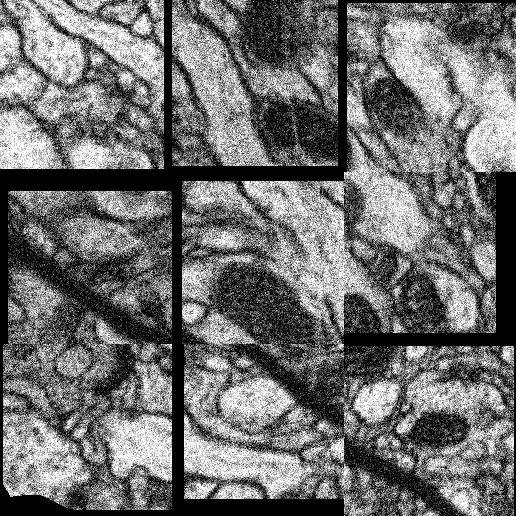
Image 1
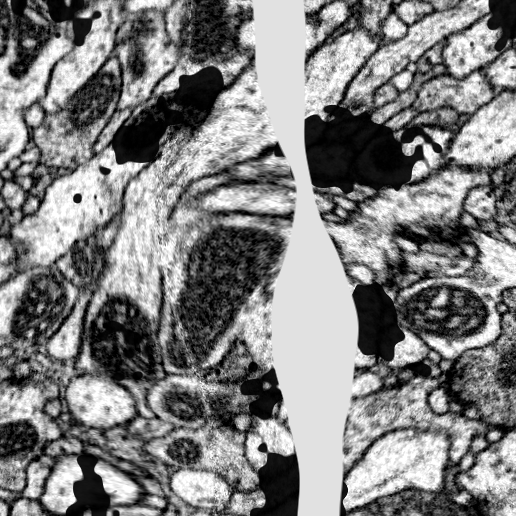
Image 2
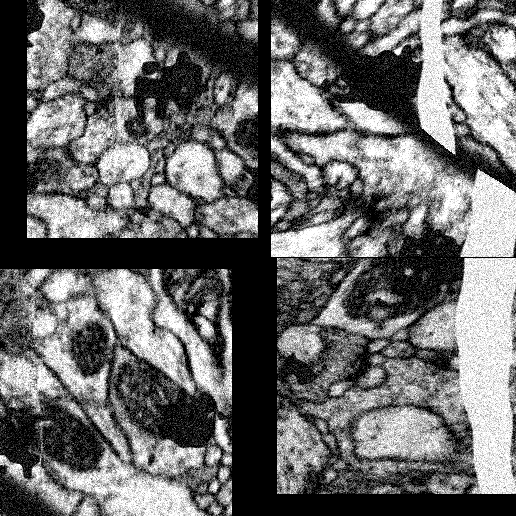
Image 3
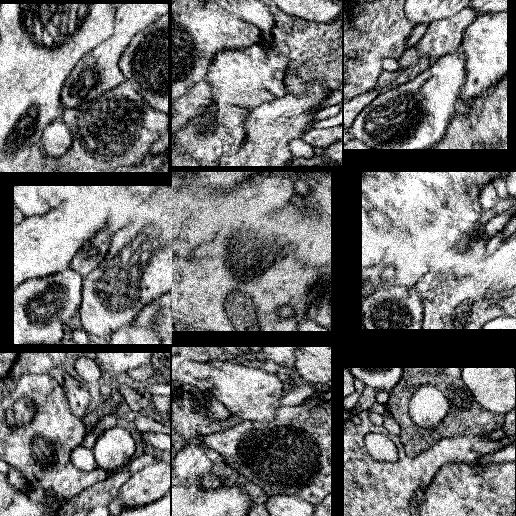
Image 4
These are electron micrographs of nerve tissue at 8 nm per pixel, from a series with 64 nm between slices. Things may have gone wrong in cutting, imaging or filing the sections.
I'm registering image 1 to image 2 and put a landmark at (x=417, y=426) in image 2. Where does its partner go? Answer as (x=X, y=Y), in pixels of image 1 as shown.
(x=141, y=411)

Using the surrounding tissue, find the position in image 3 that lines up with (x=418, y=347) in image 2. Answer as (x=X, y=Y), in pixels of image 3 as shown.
(x=422, y=327)

